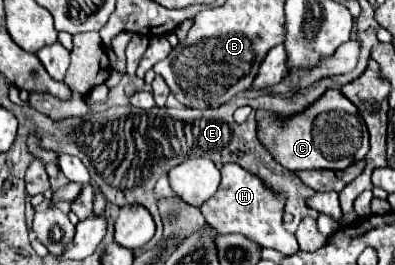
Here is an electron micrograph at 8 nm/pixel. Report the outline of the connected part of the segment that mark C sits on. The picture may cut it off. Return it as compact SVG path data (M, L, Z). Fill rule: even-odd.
M328 90L306 112L288 120L278 120L268 112L258 112L260 140L274 154L274 158L290 170L342 170L362 160L368 154L368 130L358 116L356 106L340 94L340 90Z

